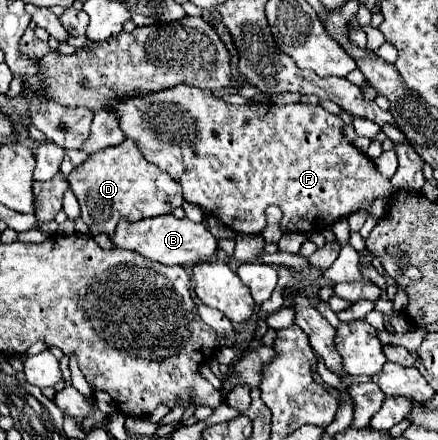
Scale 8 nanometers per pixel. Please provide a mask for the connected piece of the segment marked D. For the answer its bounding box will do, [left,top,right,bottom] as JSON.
[67,139,183,237]

